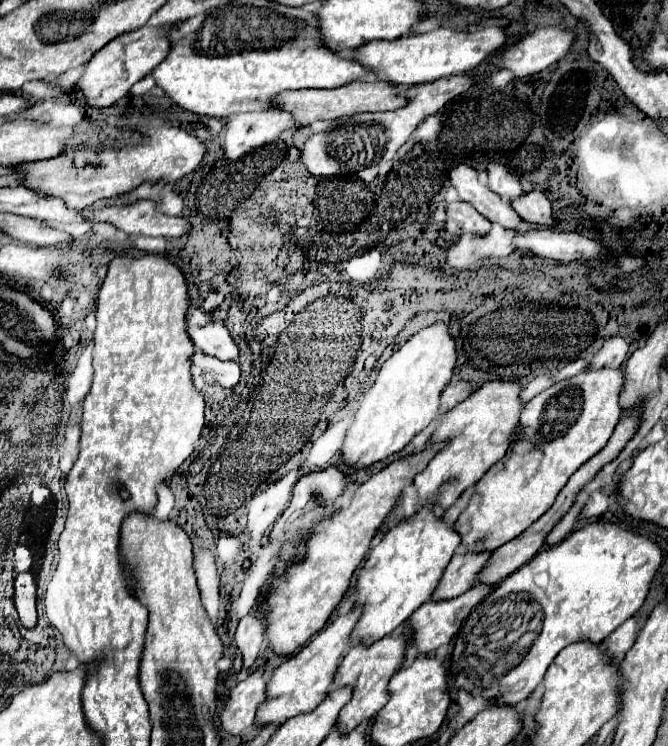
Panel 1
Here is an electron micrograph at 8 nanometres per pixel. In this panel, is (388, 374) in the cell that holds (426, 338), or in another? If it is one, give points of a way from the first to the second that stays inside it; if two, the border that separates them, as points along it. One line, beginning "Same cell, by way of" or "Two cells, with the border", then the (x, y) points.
Same cell, by way of (408, 358)

